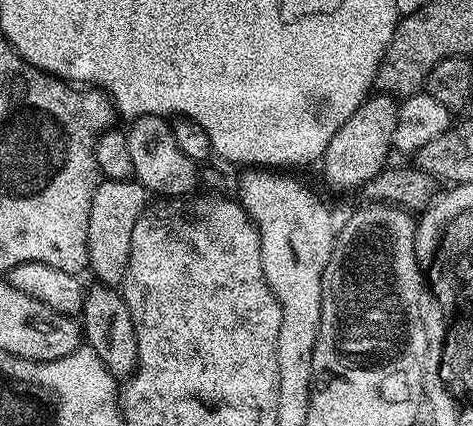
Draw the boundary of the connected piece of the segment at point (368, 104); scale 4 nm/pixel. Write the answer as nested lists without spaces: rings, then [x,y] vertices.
[[[373,92],[359,108],[355,108],[347,124],[343,124],[343,128],[339,128],[335,136],[331,136],[331,144],[327,144],[325,149],[323,165],[325,174],[331,181],[339,182],[343,186],[361,188],[386,169],[388,162],[385,161],[393,150],[398,105],[398,99],[394,95]]]

